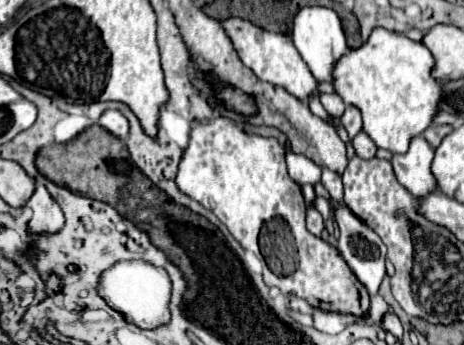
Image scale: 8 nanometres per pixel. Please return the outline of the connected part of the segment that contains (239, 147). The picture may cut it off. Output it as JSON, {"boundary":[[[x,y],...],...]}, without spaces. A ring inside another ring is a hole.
{"boundary":[[[218,117],[214,123],[196,123],[190,137],[190,145],[184,151],[176,177],[180,191],[210,209],[246,251],[264,259],[264,283],[268,287],[278,287],[282,295],[294,293],[316,309],[364,319],[370,307],[366,287],[354,277],[336,247],[306,229],[306,203],[300,185],[294,183],[286,171],[284,147],[275,138],[244,133],[228,117]]]}

